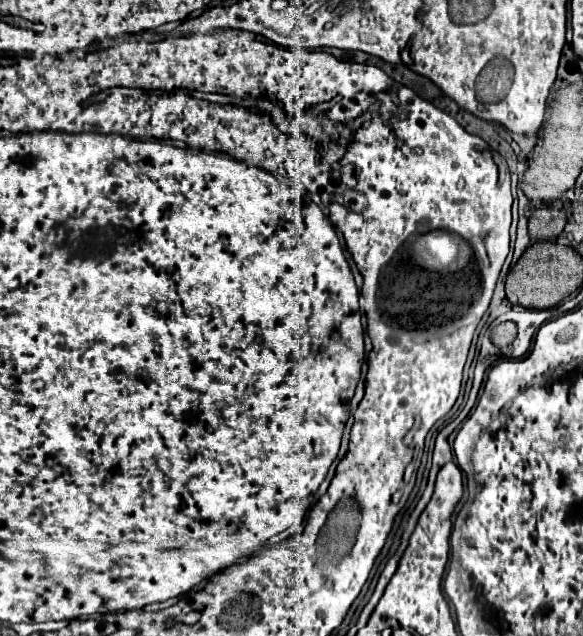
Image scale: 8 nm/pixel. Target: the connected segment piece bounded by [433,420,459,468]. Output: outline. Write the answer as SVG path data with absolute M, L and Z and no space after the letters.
M453 420L451 424L447 424L439 434L437 434L437 442L435 442L435 450L433 450L433 466L441 468L443 464L447 464L449 460L453 460L453 450L449 444L449 436L451 432L459 426L459 420Z

